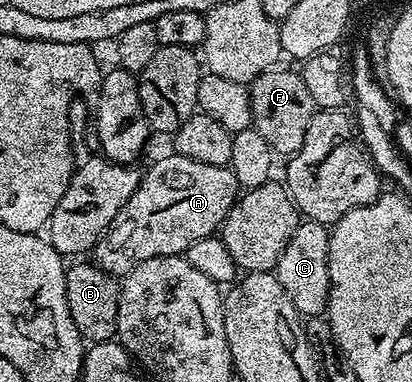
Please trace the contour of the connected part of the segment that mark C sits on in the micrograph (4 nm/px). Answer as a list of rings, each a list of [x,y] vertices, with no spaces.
[[[303,219],[292,234],[284,254],[280,254],[276,275],[280,286],[284,286],[292,306],[306,318],[318,318],[327,311],[330,303],[330,267],[328,250],[330,249],[331,229],[315,220]]]

